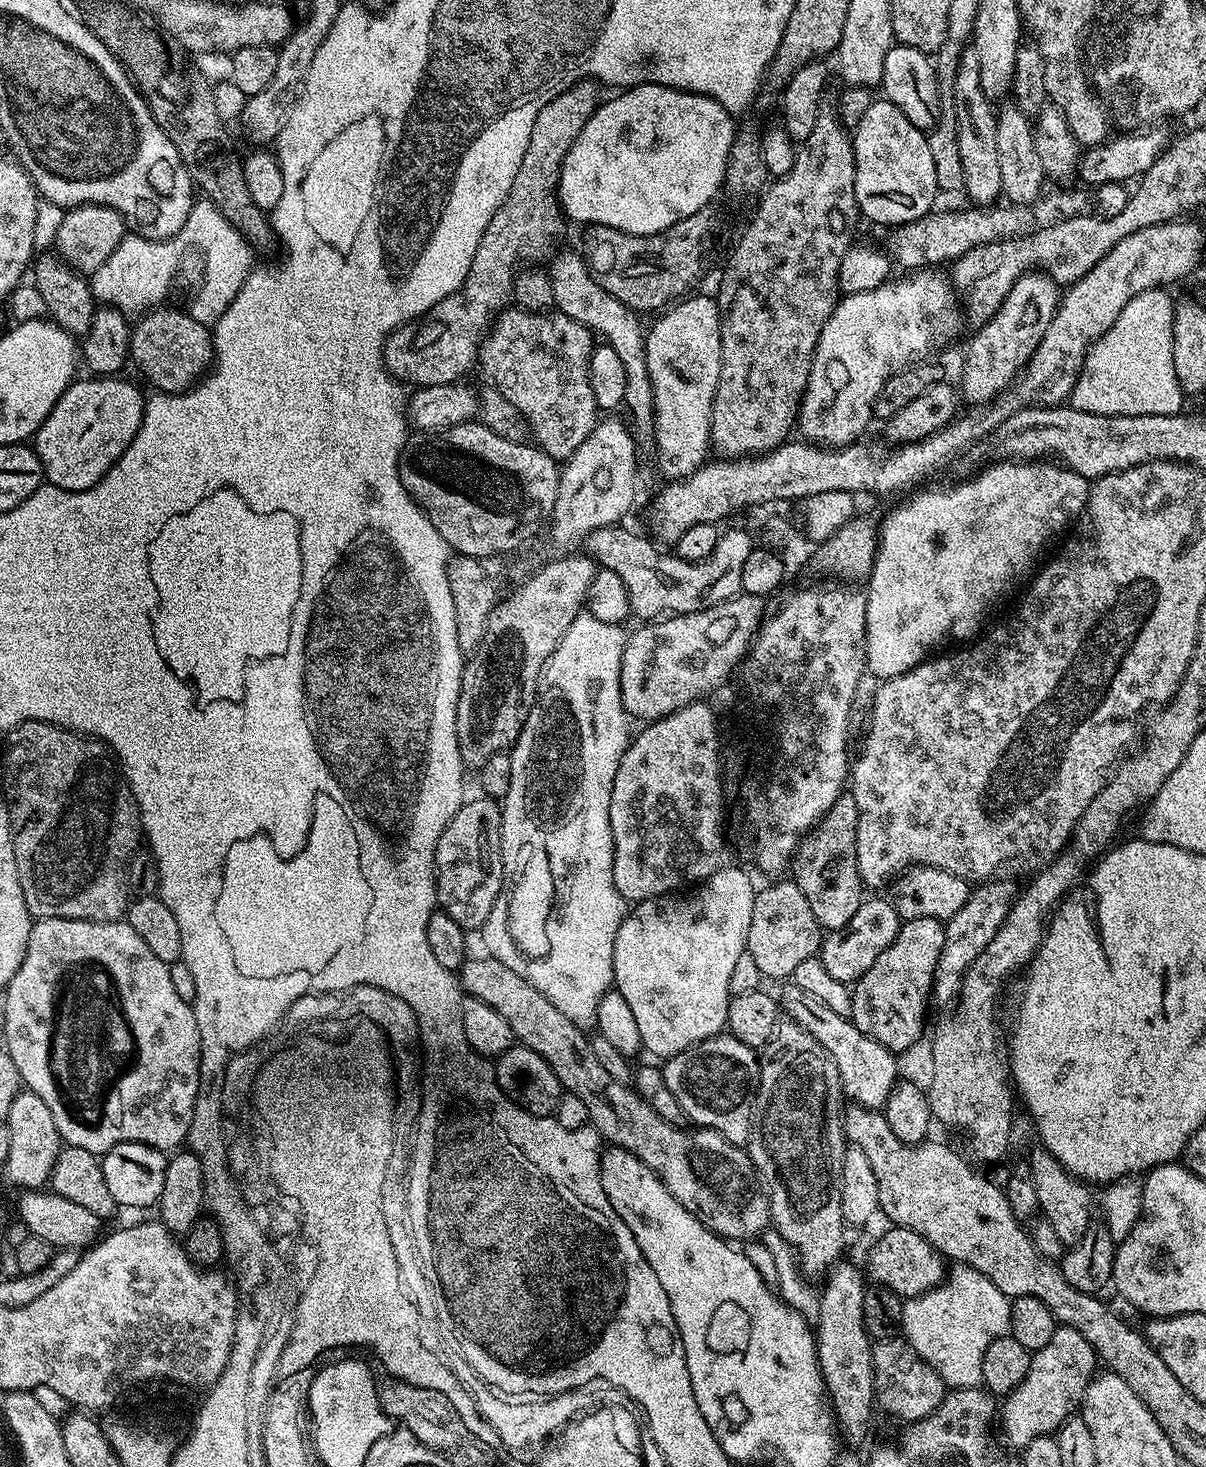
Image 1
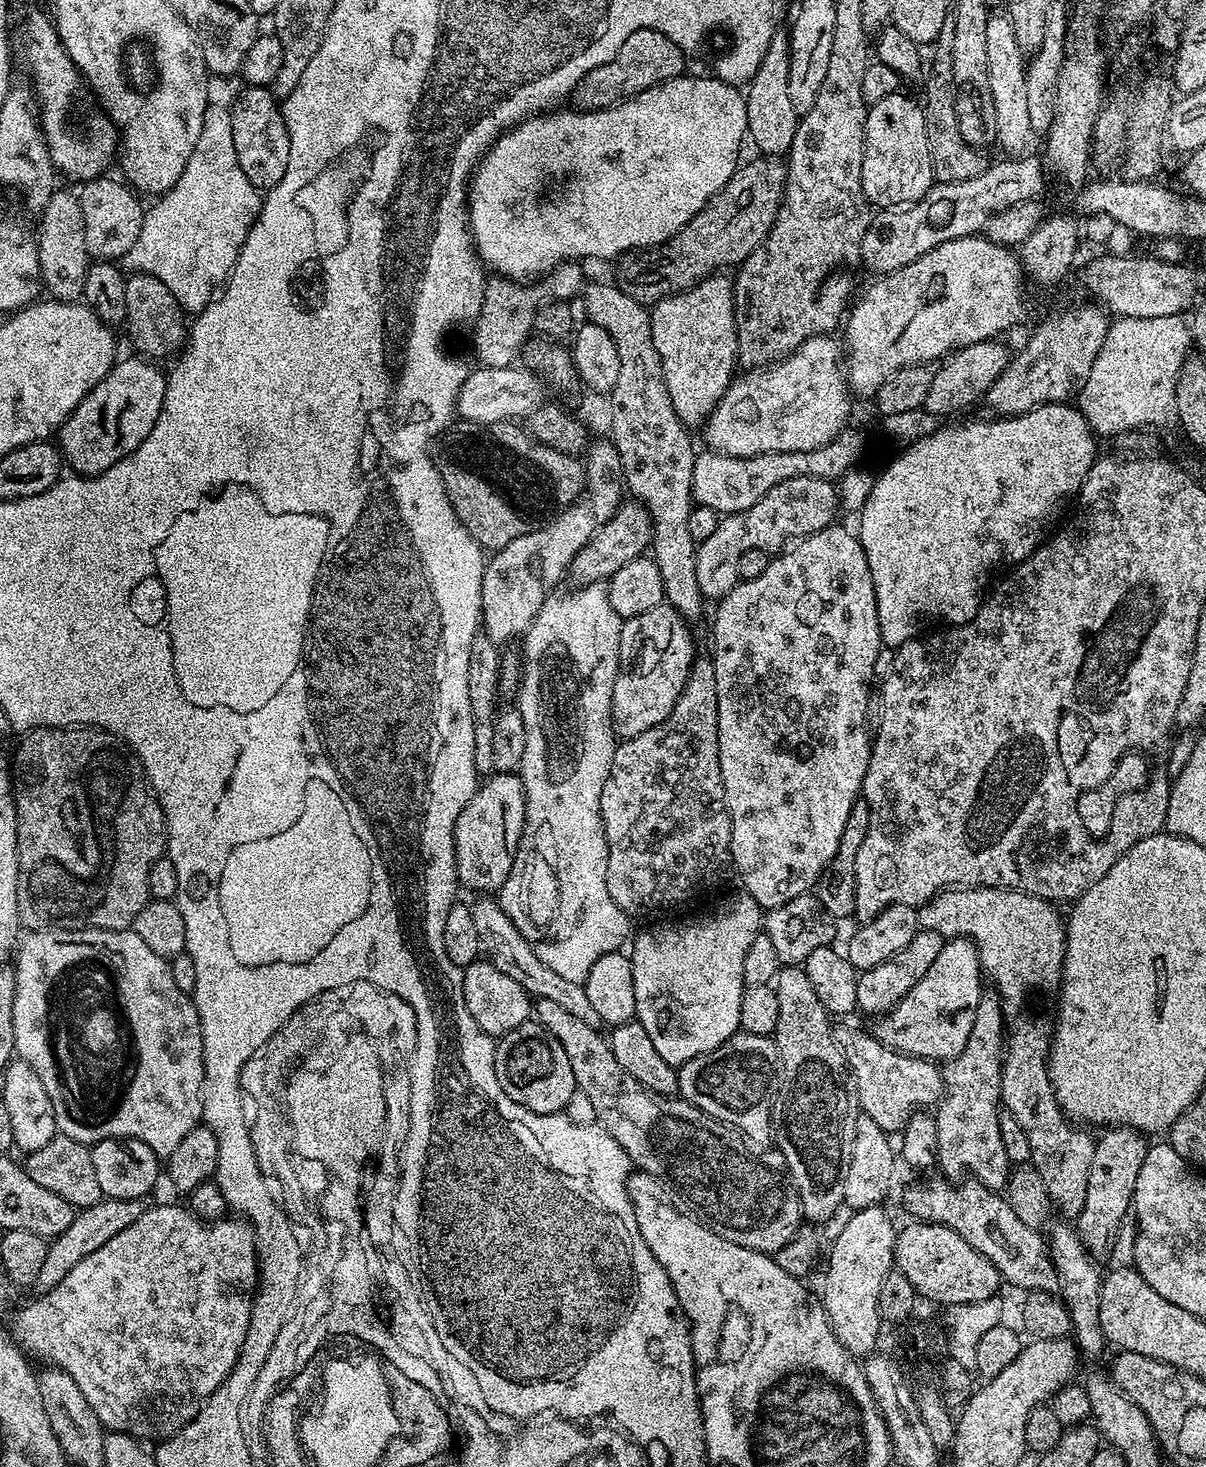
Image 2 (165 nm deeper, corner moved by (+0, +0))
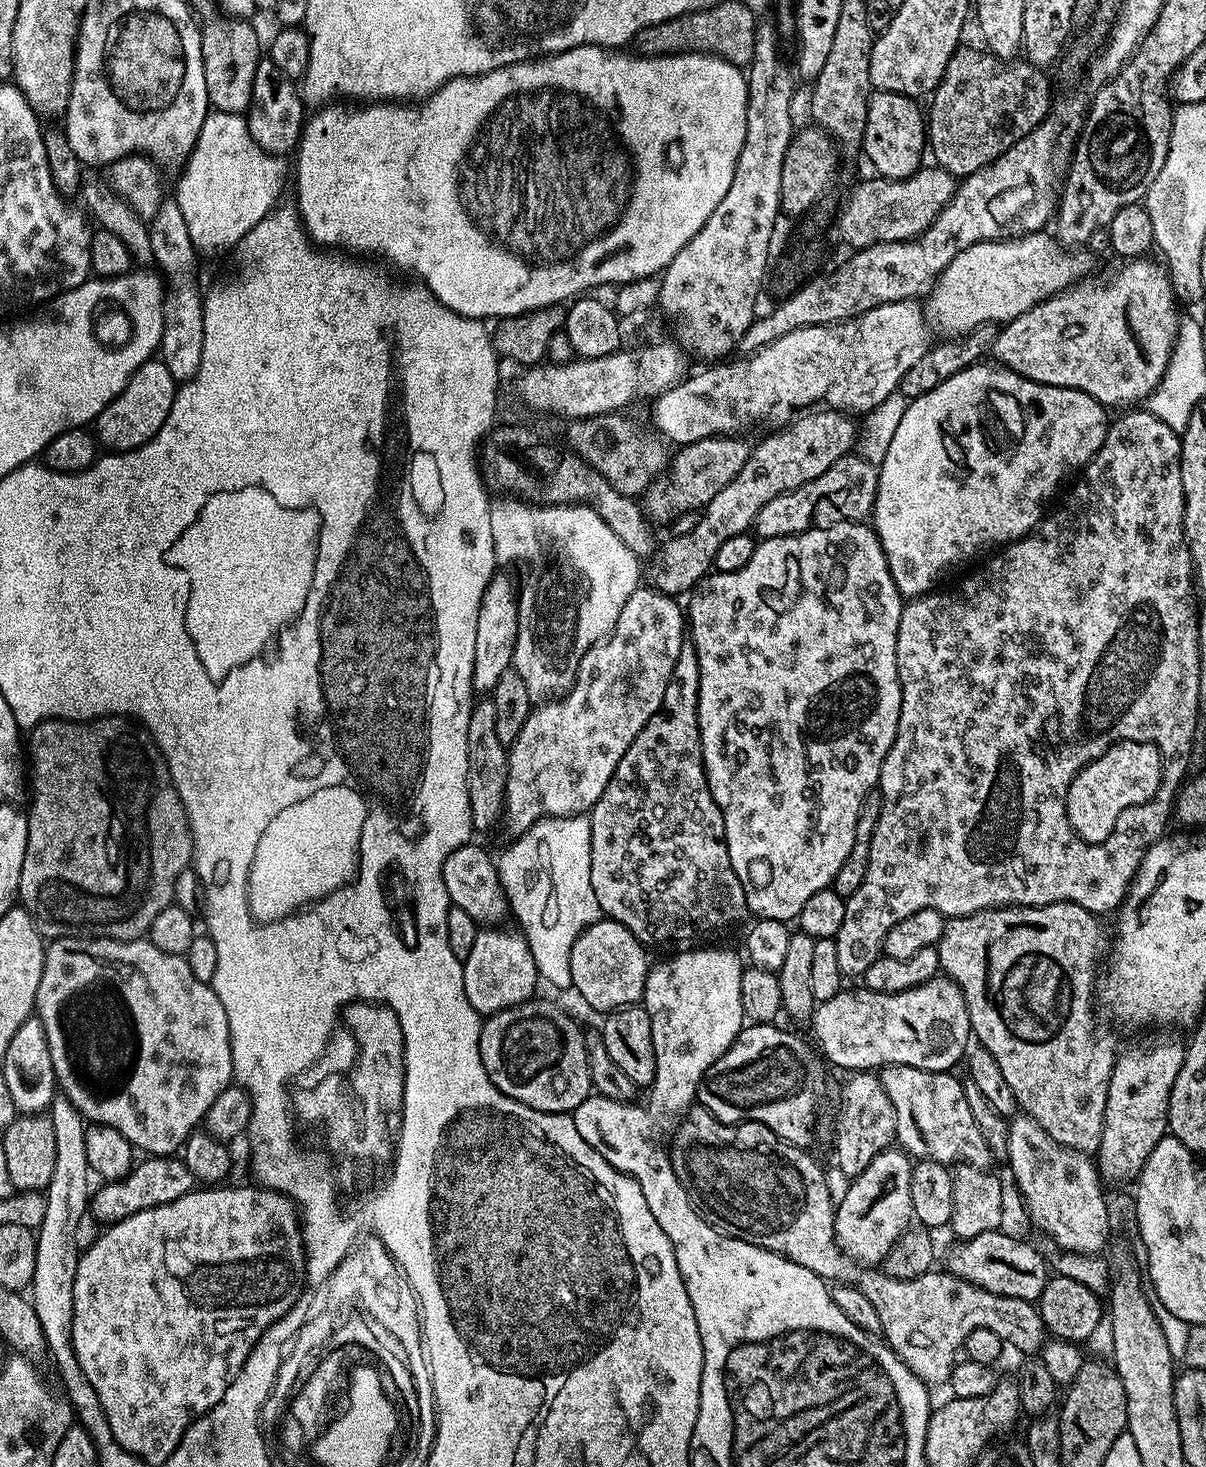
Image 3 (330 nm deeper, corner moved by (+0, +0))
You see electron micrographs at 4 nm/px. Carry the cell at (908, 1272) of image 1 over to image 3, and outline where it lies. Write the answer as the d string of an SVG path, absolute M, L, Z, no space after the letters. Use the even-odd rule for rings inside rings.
M1004 1230L978 1234L974 1238L957 1243L957 1248L948 1256L947 1271L952 1275L970 1282L974 1286L982 1286L990 1294L1002 1294L1010 1298L1022 1298L1033 1302L1039 1301L1042 1290L1046 1286L1050 1269L1044 1257L1036 1251L1031 1243L1015 1240L1007 1236Z

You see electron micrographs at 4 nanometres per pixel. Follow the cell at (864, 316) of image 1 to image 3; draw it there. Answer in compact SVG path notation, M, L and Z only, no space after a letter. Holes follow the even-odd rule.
M1047 231L1012 240L983 240L962 250L942 270L923 301L924 318L929 329L941 332L944 338L963 337L983 324L1003 326L1044 300L1067 292L1073 284L1085 279L1091 268L1092 260L1084 250L1069 250Z

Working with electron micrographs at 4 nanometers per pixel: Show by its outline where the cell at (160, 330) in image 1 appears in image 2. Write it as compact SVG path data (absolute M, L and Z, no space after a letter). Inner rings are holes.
M141 272L131 273L126 279L126 318L123 327L128 328L128 336L144 358L168 356L171 352L179 353L186 343L186 319L179 302L166 290L158 278Z

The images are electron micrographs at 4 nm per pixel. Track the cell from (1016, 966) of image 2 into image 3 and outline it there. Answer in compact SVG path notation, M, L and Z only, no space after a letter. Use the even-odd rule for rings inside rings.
M1054 902L1053 904L1044 904L1040 908L987 908L985 912L975 912L969 916L953 916L947 921L942 930L942 938L939 944L936 945L938 950L938 958L940 959L940 972L952 980L962 990L962 994L966 998L966 1010L970 1014L970 1026L972 1027L972 1036L975 1043L986 1046L986 1050L990 1050L990 1054L994 1054L994 1062L998 1062L998 1070L1002 1070L1002 1075L1006 1078L1006 1083L1010 1085L1010 1090L1014 1090L1014 1098L1016 1099L1017 1109L1023 1115L1034 1118L1034 1122L1038 1122L1038 1126L1042 1126L1042 1130L1046 1130L1046 1134L1050 1134L1050 1138L1054 1138L1054 1142L1058 1142L1062 1146L1072 1148L1076 1152L1080 1152L1080 1130L1090 1130L1090 1154L1095 1153L1096 1149L1100 1147L1100 1139L1102 1138L1102 1122L1106 1114L1106 1090L1110 1090L1110 1074L1116 1065L1116 1057L1118 1055L1118 1047L1116 1048L1116 1040L1112 1036L1099 1036L1096 1033L1096 1016L1092 1013L1092 1000L1094 1004L1094 997L1098 992L1098 968L1096 972L1096 963L1100 960L1100 951L1105 951L1106 940L1104 944L1104 936L1100 933L1100 924L1097 913L1086 910L1082 906L1078 906L1074 902Z

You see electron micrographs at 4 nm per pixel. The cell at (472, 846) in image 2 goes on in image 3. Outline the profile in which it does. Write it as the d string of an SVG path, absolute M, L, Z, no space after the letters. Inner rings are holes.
M641 586L626 598L626 606L622 606L622 614L609 636L605 636L600 643L592 647L580 660L576 671L576 683L563 693L559 698L545 700L533 707L532 713L526 718L526 726L522 726L522 734L508 748L508 777L506 778L506 794L504 795L504 815L502 817L503 827L508 827L509 837L515 838L522 835L530 826L534 826L539 820L545 819L549 814L557 816L578 816L591 813L592 808L602 798L618 762L622 762L622 754L630 750L630 742L638 738L642 726L650 722L652 715L660 709L662 698L666 694L666 682L670 678L670 670L674 670L674 662L678 662L678 650L682 650L682 642L686 639L686 616L673 597L667 596L665 592L651 586Z

